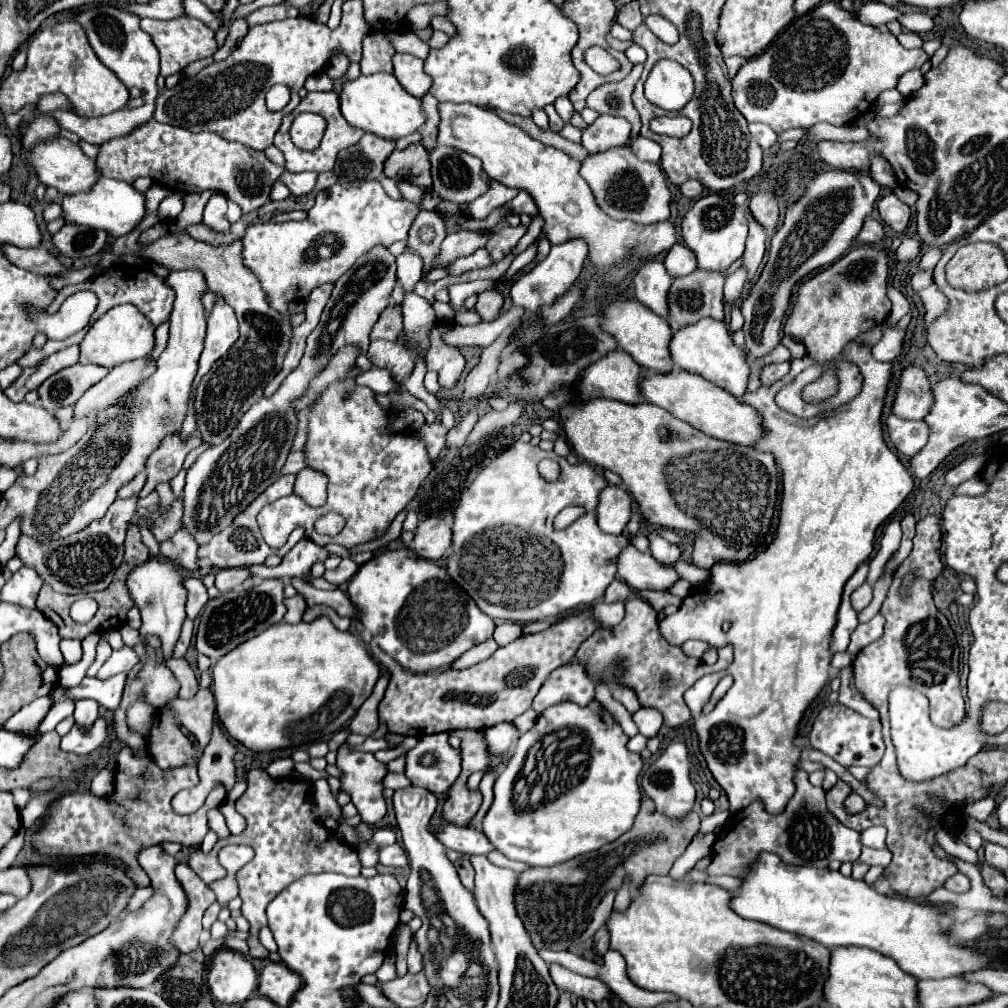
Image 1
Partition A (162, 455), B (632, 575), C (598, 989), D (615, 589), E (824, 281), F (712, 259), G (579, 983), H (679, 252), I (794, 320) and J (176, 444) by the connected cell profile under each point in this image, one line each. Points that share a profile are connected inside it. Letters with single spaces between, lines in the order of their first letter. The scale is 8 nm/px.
A J
B
C G
D
E I
F
H

